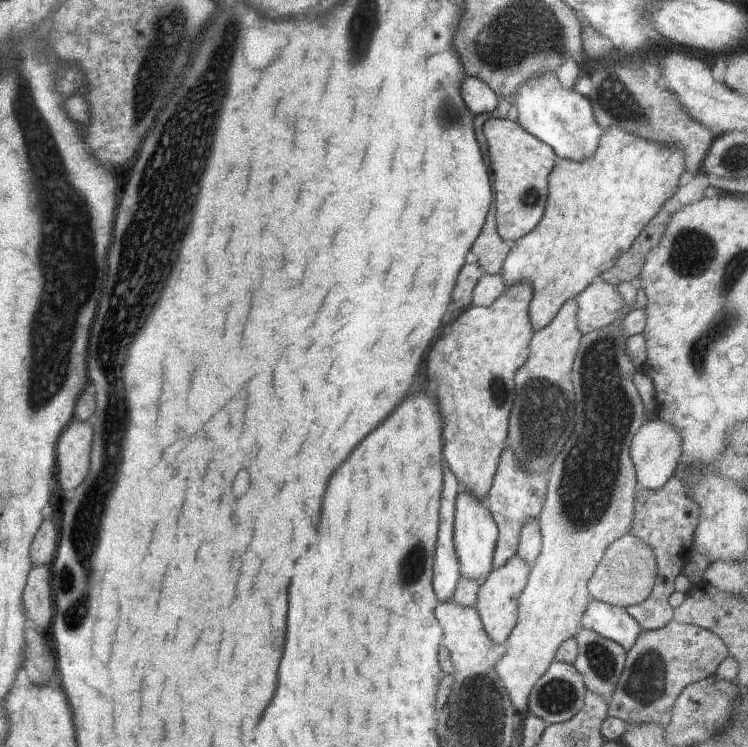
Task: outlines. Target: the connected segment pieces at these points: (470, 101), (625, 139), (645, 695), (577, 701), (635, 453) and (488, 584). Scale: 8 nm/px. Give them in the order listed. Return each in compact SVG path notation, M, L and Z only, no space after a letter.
M466 75L462 81L462 98L468 110L477 114L494 112L498 102L498 95L482 79Z
M608 128L598 150L584 162L558 160L548 178L548 204L542 220L526 236L519 238L503 262L506 288L520 281L533 286L529 317L534 330L546 326L560 307L580 294L596 277L606 272L625 253L662 205L685 180L685 156L676 146L660 146L636 138L622 128Z
M672 619L660 628L641 630L637 641L626 653L622 676L608 700L608 714L610 717L627 722L628 725L656 721L666 728L671 721L675 700L684 687L714 675L720 662L727 656L729 656L728 647L716 633L691 623L682 624Z
M554 660L532 689L527 704L528 714L540 717L548 725L566 722L585 705L586 693L587 688L576 667Z
M658 417L646 421L633 436L630 445L630 456L635 468L639 489L660 488L677 470L682 454L682 435L679 428Z
M516 554L504 566L492 570L480 585L474 608L482 621L485 633L492 642L501 645L508 640L516 626L518 599L524 590L529 575L529 566Z

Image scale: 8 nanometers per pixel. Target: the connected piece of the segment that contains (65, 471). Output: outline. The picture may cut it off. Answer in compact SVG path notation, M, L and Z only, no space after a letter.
M75 418L58 441L57 480L64 490L72 490L86 478L89 471L93 443L93 425L91 421Z

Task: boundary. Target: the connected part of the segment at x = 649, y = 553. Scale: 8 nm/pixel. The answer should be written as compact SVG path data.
M626 533L608 545L592 578L588 581L590 599L627 609L641 603L653 591L657 575L654 551L641 538Z

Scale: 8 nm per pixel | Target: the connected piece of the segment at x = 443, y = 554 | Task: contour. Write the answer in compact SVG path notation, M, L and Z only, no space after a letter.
M443 460L444 486L441 492L435 555L433 560L432 586L440 602L451 599L458 579L461 577L460 563L453 541L455 500L460 484L447 462Z

